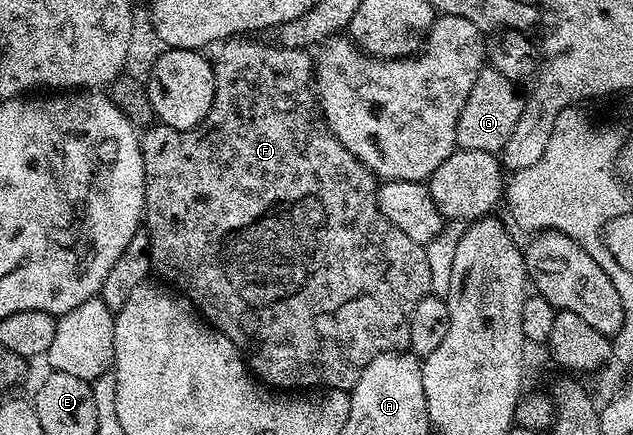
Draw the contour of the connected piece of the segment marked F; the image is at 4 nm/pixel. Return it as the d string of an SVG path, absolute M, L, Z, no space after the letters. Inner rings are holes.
M238 36L228 39L220 43L217 58L212 59L213 75L215 76L215 96L211 108L207 112L204 122L200 122L194 130L176 130L170 126L162 126L153 124L146 134L140 135L141 139L141 155L143 156L143 172L145 173L145 208L143 226L149 236L149 261L152 269L158 279L164 280L166 283L172 284L178 291L188 298L200 311L201 317L216 330L222 330L228 338L236 344L237 349L241 351L244 359L249 364L249 369L264 385L270 388L280 388L285 392L301 392L306 388L328 388L330 390L347 390L352 391L353 385L359 380L359 376L363 372L363 368L367 368L367 364L371 364L371 360L375 360L375 356L380 354L391 354L401 352L408 347L411 340L411 312L415 312L415 304L419 304L419 300L423 300L431 292L431 267L427 264L427 256L425 255L425 247L422 243L411 240L411 236L407 236L407 232L403 232L399 228L395 228L395 224L391 224L391 220L387 220L387 216L383 216L383 212L379 212L379 204L377 203L377 187L379 179L377 175L371 173L365 165L359 160L355 160L355 156L351 156L351 152L347 152L347 148L343 148L343 144L339 144L339 140L329 130L329 126L325 122L325 118L321 115L317 105L317 96L315 93L315 62L310 55L303 50L295 48L287 48L279 46L272 41L269 42L252 42L254 39L249 36Z

